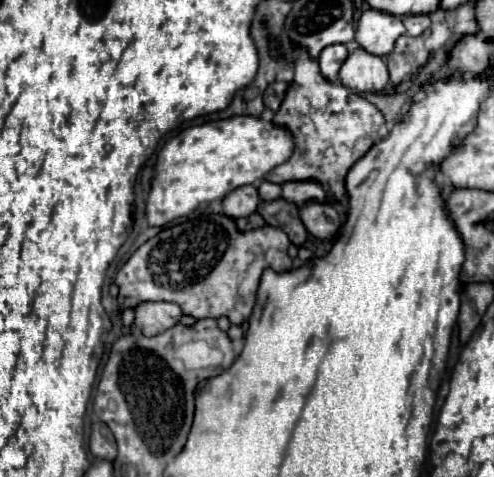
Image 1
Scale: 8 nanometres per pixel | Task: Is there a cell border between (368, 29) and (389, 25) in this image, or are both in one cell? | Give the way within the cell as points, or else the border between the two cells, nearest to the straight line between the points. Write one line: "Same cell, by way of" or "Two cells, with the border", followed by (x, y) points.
Same cell, by way of (376, 23)

